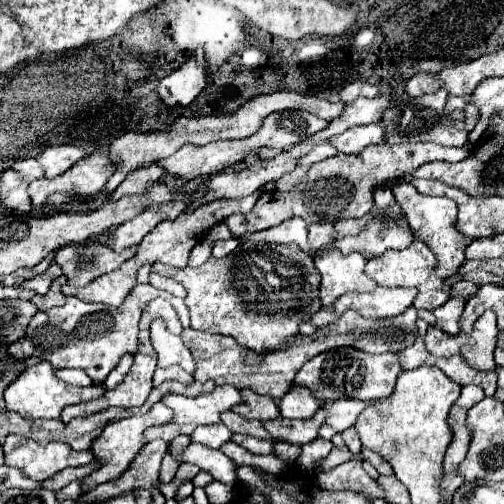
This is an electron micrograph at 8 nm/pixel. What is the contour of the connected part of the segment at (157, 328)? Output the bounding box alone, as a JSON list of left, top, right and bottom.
[151,318,195,374]

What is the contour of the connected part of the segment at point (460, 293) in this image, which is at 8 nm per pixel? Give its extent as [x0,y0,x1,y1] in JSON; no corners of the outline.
[451,281,479,300]

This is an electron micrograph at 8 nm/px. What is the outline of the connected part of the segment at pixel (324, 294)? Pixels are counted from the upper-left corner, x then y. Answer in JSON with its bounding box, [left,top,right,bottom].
[315,250,377,306]

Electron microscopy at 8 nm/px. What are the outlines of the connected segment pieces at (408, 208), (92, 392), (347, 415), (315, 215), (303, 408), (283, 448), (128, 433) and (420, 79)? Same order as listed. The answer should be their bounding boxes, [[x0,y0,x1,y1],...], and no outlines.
[[391,182,471,276],[5,362,107,420],[323,398,375,432],[189,142,473,266],[279,386,321,420],[275,442,301,462],[83,402,173,490],[407,74,441,98]]

